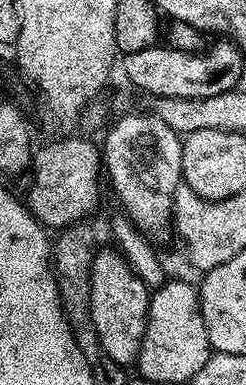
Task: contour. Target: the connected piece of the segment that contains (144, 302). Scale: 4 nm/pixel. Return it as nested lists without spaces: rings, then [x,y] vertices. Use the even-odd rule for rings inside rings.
[[[98,249],[94,253],[91,264],[91,320],[95,324],[95,332],[99,332],[103,352],[107,352],[107,356],[121,367],[132,367],[137,361],[147,328],[150,297],[150,287],[133,272],[116,249]]]

